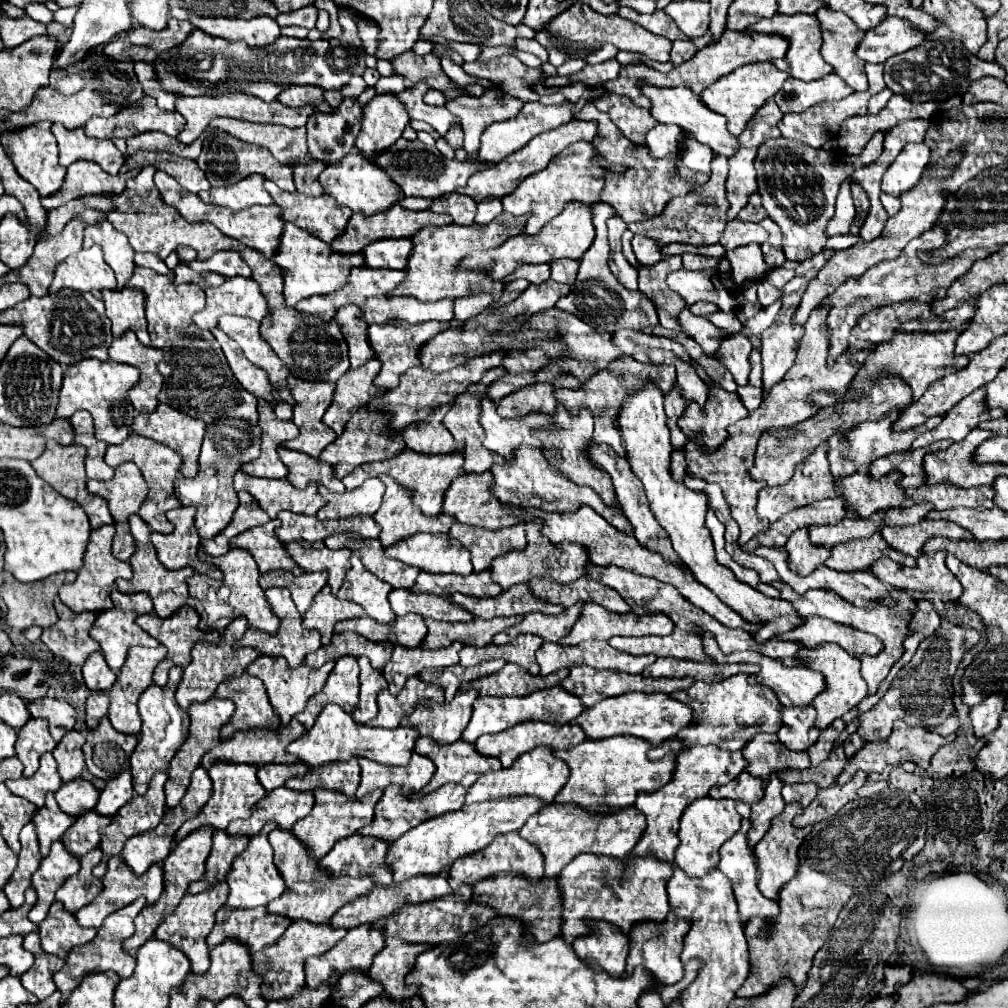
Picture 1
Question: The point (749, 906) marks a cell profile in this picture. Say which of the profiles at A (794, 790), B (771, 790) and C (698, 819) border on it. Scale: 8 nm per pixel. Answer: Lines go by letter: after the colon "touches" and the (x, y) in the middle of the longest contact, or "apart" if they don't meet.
A: apart
B: touches (747, 834)
C: touches (725, 841)

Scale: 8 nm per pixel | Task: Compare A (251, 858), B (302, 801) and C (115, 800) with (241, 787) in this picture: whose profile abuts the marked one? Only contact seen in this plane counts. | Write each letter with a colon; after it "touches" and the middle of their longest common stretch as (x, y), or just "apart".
A: apart
B: touches (251, 812)
C: apart

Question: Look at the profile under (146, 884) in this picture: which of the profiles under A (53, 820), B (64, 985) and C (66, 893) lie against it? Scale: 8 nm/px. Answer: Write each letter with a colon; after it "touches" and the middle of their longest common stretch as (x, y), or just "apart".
A: apart
B: touches (123, 907)
C: touches (93, 899)

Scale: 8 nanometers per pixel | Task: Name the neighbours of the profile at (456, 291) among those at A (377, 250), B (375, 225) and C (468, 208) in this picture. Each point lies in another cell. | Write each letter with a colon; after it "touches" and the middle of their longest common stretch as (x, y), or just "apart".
A: touches (410, 254)
B: touches (431, 226)
C: touches (463, 225)

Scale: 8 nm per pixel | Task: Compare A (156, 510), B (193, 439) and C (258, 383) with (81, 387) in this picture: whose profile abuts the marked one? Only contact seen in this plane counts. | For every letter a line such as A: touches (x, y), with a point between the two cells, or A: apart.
A: touches (120, 443)
B: touches (132, 422)
C: apart

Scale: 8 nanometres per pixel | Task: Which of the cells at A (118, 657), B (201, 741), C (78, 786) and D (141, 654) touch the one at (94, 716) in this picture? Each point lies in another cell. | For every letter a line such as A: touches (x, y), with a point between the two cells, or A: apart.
A: apart
B: apart
C: apart
D: touches (108, 704)

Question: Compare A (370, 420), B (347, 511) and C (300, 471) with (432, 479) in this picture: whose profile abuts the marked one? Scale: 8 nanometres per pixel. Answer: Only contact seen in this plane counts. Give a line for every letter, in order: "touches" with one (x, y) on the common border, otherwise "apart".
A: touches (373, 461)
B: touches (363, 482)
C: touches (343, 484)

